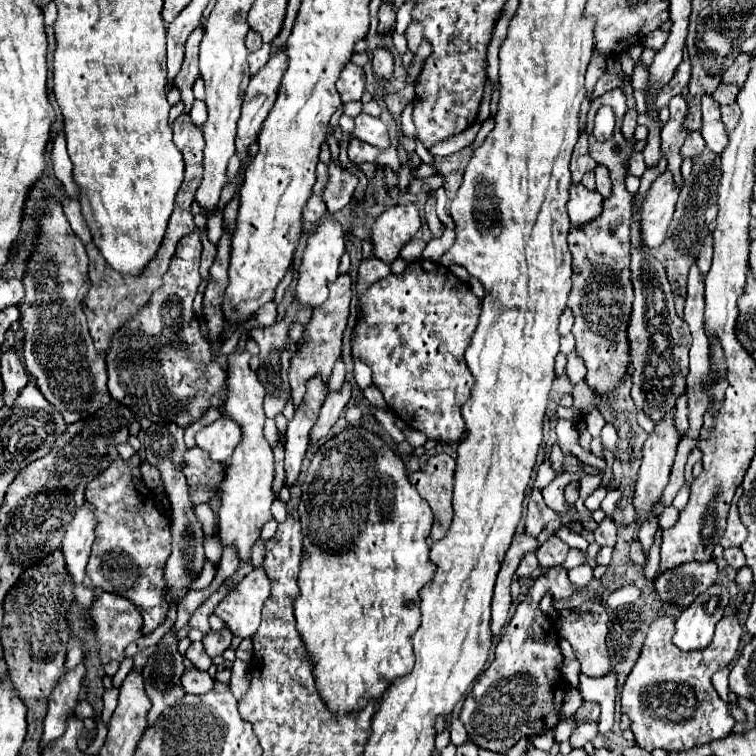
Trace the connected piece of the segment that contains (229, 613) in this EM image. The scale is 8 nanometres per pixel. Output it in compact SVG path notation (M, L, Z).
M261 570L247 574L239 586L215 608L215 614L229 626L233 636L251 638L261 622L261 608L269 598L271 586Z

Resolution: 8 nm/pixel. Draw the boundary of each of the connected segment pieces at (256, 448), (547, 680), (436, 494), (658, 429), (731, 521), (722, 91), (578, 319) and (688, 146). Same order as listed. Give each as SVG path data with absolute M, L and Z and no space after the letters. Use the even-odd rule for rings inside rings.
M233 352L229 354L227 362L227 400L225 400L225 412L241 424L243 438L239 446L235 448L227 470L225 480L221 484L221 508L217 512L219 516L219 540L223 548L235 548L239 562L247 564L251 562L251 548L259 540L261 528L273 518L271 516L271 504L275 500L271 484L273 484L273 450L267 444L263 436L263 424L265 424L265 412L263 412L263 396L265 388L261 388L261 382L257 374L249 368L251 354L245 352Z
M563 566L545 570L537 580L533 580L523 602L519 602L511 622L505 628L499 644L495 646L495 658L481 678L473 684L473 690L465 698L459 720L463 722L469 738L485 750L505 752L521 736L533 736L533 704L537 720L543 722L547 730L553 730L561 722L575 722L575 716L567 718L563 714L563 694L565 680L561 674L563 654L559 650L559 638L553 618L541 612L539 602L549 592L555 602L567 600L575 594L577 586L569 580Z
M447 452L433 454L425 468L419 472L413 472L409 476L409 482L413 488L425 498L435 514L435 522L431 528L431 542L437 542L445 536L449 530L451 518L453 518L453 472L455 472L455 458Z
M673 408L673 412L665 416L665 420L655 422L655 430L643 444L643 460L633 500L639 512L645 512L649 506L653 506L659 500L663 488L667 486L679 440L681 434L677 432L675 426L675 408Z
M740 491L736 492L733 504L731 504L731 512L729 512L729 518L727 518L727 530L723 534L723 538L719 540L719 544L723 548L731 548L731 546L741 546L747 538L747 528L745 524L741 524L741 518L739 518L739 512L737 508L737 497Z
M719 84L719 86L717 86L717 90L713 92L713 98L715 98L721 106L729 106L729 104L733 104L733 102L735 102L737 92L739 92L739 88L737 88L737 86Z
M615 88L595 100L591 100L591 110L587 114L587 130L593 130L593 116L599 106L611 106L615 112L615 132L611 140L599 142L593 134L589 134L589 154L597 164L607 166L613 182L611 196L603 200L603 210L589 224L575 226L569 232L569 248L573 254L573 288L567 300L567 308L573 310L575 326L573 336L577 340L577 354L585 360L587 376L585 384L595 392L611 392L615 390L623 378L631 372L631 356L629 356L629 338L627 326L633 304L633 286L631 286L631 268L629 268L629 222L631 222L631 200L633 196L625 188L627 162L633 152L633 142L627 142L621 132L621 120L627 110L623 90ZM613 148L621 148L621 156L613 152Z
M691 130L691 132L687 134L687 138L685 138L685 144L681 146L681 156L693 160L693 158L699 156L703 150L705 150L705 140L703 140L703 136L699 134L699 130Z

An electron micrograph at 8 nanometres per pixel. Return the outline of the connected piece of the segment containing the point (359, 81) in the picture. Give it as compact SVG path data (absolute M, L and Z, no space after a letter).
M347 62L347 66L343 68L343 72L337 80L337 92L341 94L343 104L353 102L353 100L361 100L361 96L365 92L365 72L363 72L363 68L355 66L353 62Z

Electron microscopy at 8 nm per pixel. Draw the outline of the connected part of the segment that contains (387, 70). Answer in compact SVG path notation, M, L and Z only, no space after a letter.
M381 46L373 52L373 68L375 68L375 74L379 78L389 78L391 72L393 72L393 56L391 52L387 50L387 46Z

